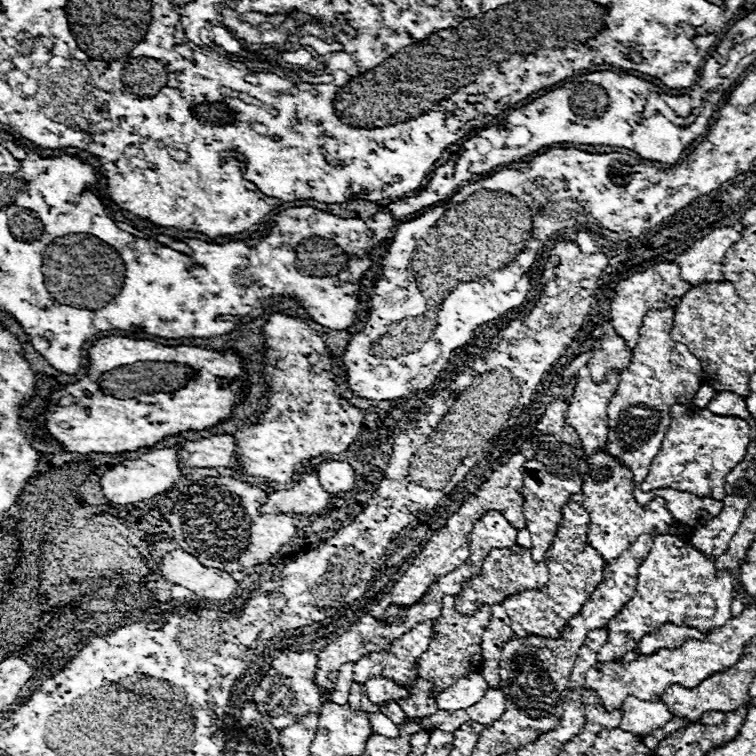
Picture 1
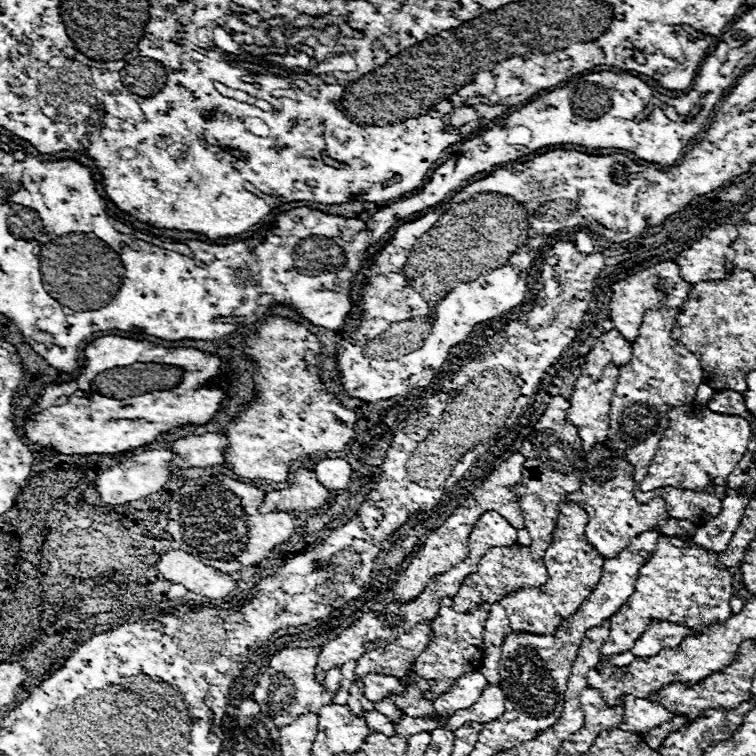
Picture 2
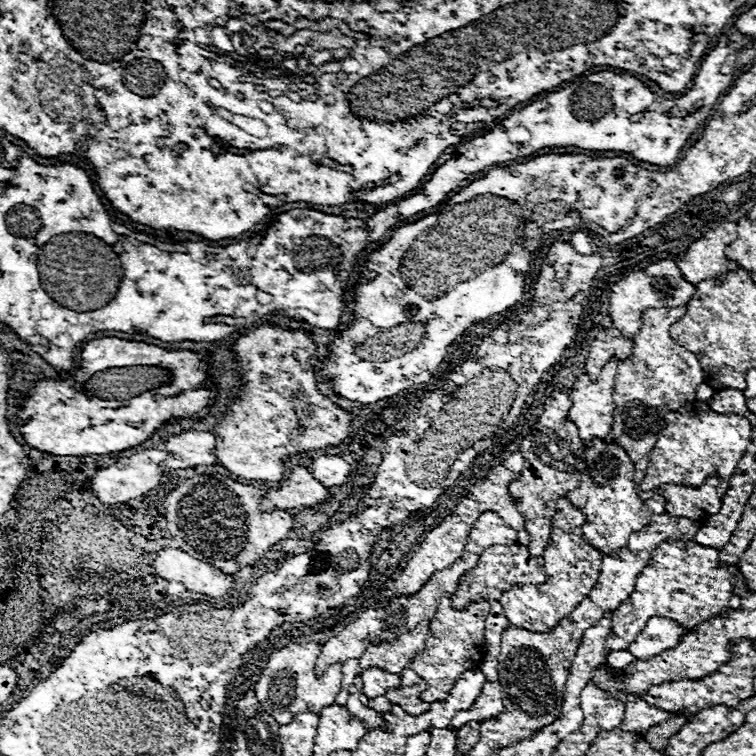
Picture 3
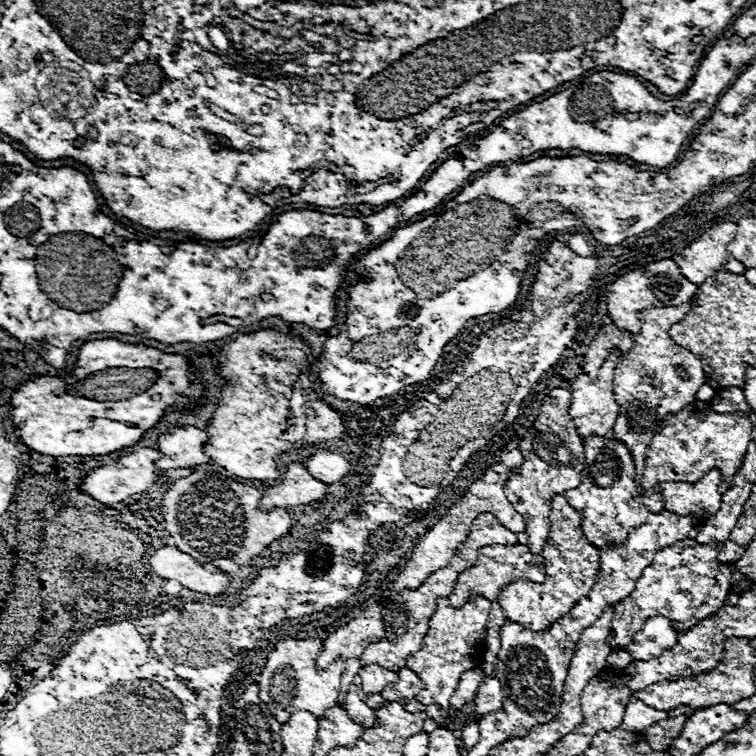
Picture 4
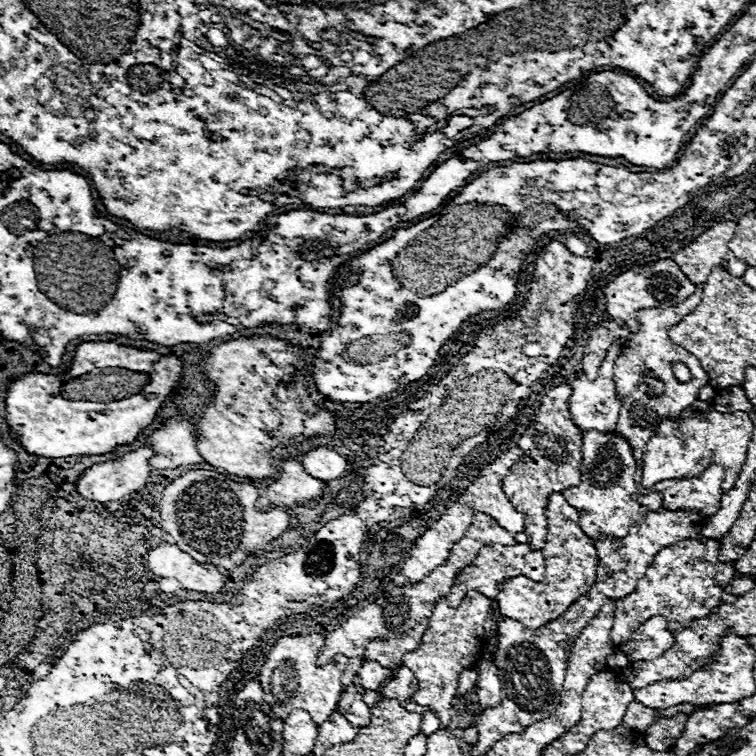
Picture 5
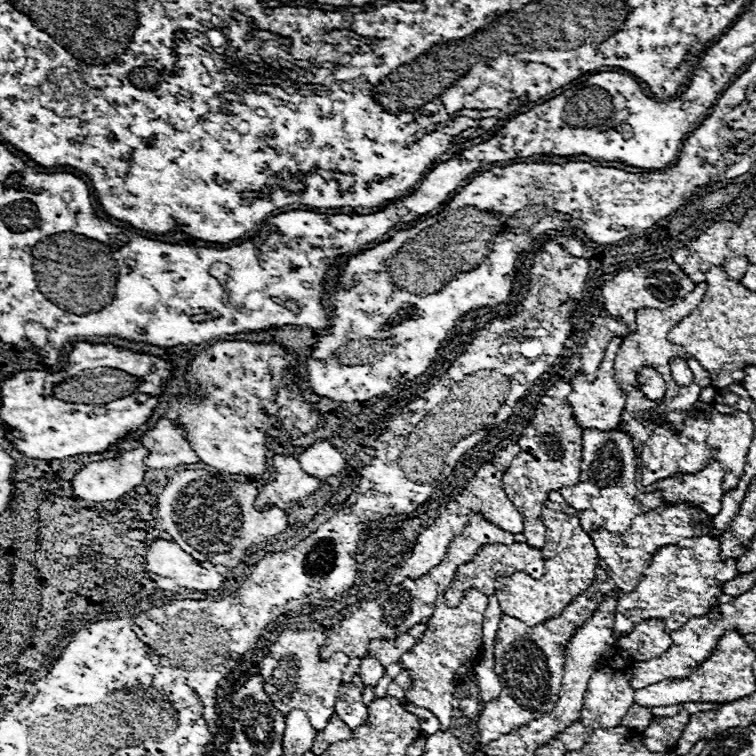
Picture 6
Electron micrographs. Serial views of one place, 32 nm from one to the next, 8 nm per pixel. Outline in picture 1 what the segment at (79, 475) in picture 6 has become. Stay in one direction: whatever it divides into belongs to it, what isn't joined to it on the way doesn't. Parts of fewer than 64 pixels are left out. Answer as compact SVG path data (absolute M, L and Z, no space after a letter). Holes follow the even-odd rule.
M160 448L160 450L152 450L136 458L130 458L130 460L122 460L112 470L100 476L100 488L102 488L104 498L112 504L132 504L132 502L152 498L154 494L170 492L172 484L182 478L180 466L176 464L176 456L178 456L176 448Z

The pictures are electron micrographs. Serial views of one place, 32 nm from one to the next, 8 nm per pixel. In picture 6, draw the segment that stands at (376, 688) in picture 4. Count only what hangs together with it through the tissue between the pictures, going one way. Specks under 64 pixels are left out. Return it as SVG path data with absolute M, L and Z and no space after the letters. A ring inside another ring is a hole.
M364 656L362 658L362 664L360 664L360 670L358 670L362 682L366 686L376 686L376 682L384 676L384 666L380 662L376 662L376 658L372 656Z

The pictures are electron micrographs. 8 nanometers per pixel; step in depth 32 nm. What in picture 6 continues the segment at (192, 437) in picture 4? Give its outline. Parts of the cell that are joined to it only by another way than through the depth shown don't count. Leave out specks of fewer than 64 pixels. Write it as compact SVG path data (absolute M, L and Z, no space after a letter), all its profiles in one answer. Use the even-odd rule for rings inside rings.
M160 418L152 430L140 436L140 444L148 450L144 464L148 468L176 468L180 464L196 464L198 458L190 450L188 442L172 426L170 420Z

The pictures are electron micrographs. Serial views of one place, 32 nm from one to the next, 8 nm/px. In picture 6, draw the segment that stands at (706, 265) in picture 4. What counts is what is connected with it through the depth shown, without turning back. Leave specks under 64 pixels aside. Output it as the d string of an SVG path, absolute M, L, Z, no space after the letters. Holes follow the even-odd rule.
M716 222L688 246L678 248L672 254L672 260L676 260L682 266L682 270L694 284L706 282L706 274L712 266L720 266L724 272L728 272L730 278L740 280L750 262L748 258L738 256L726 246L726 238L732 236L734 228L736 222Z

